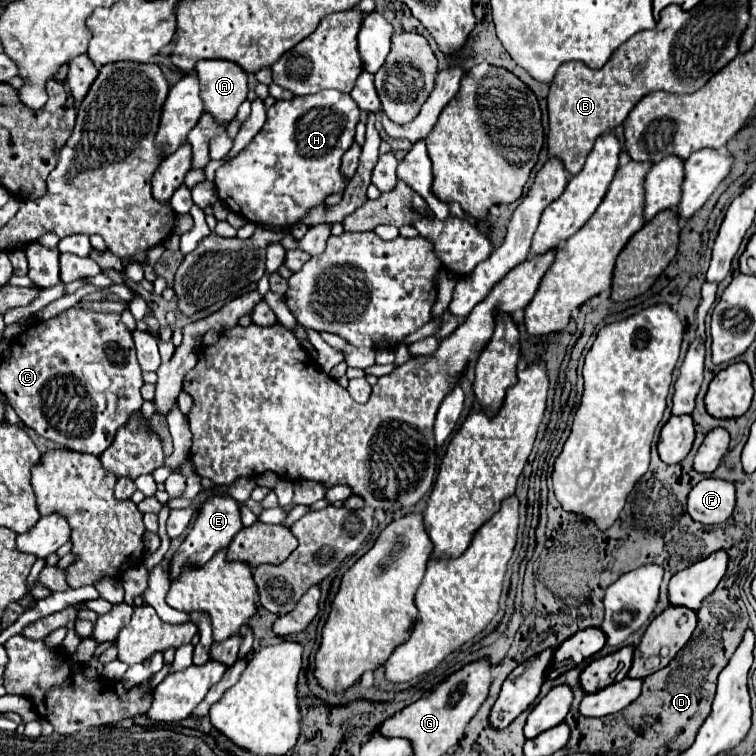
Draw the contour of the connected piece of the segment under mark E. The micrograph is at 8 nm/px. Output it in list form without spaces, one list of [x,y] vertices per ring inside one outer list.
[[[210,496],[202,504],[202,508],[198,510],[198,518],[196,518],[192,530],[188,532],[186,540],[176,550],[176,554],[170,562],[170,578],[176,578],[182,570],[182,566],[188,564],[188,562],[194,562],[198,566],[206,564],[218,550],[226,548],[242,528],[244,526],[242,526],[242,520],[240,520],[240,504],[236,500],[232,500],[230,496]]]

